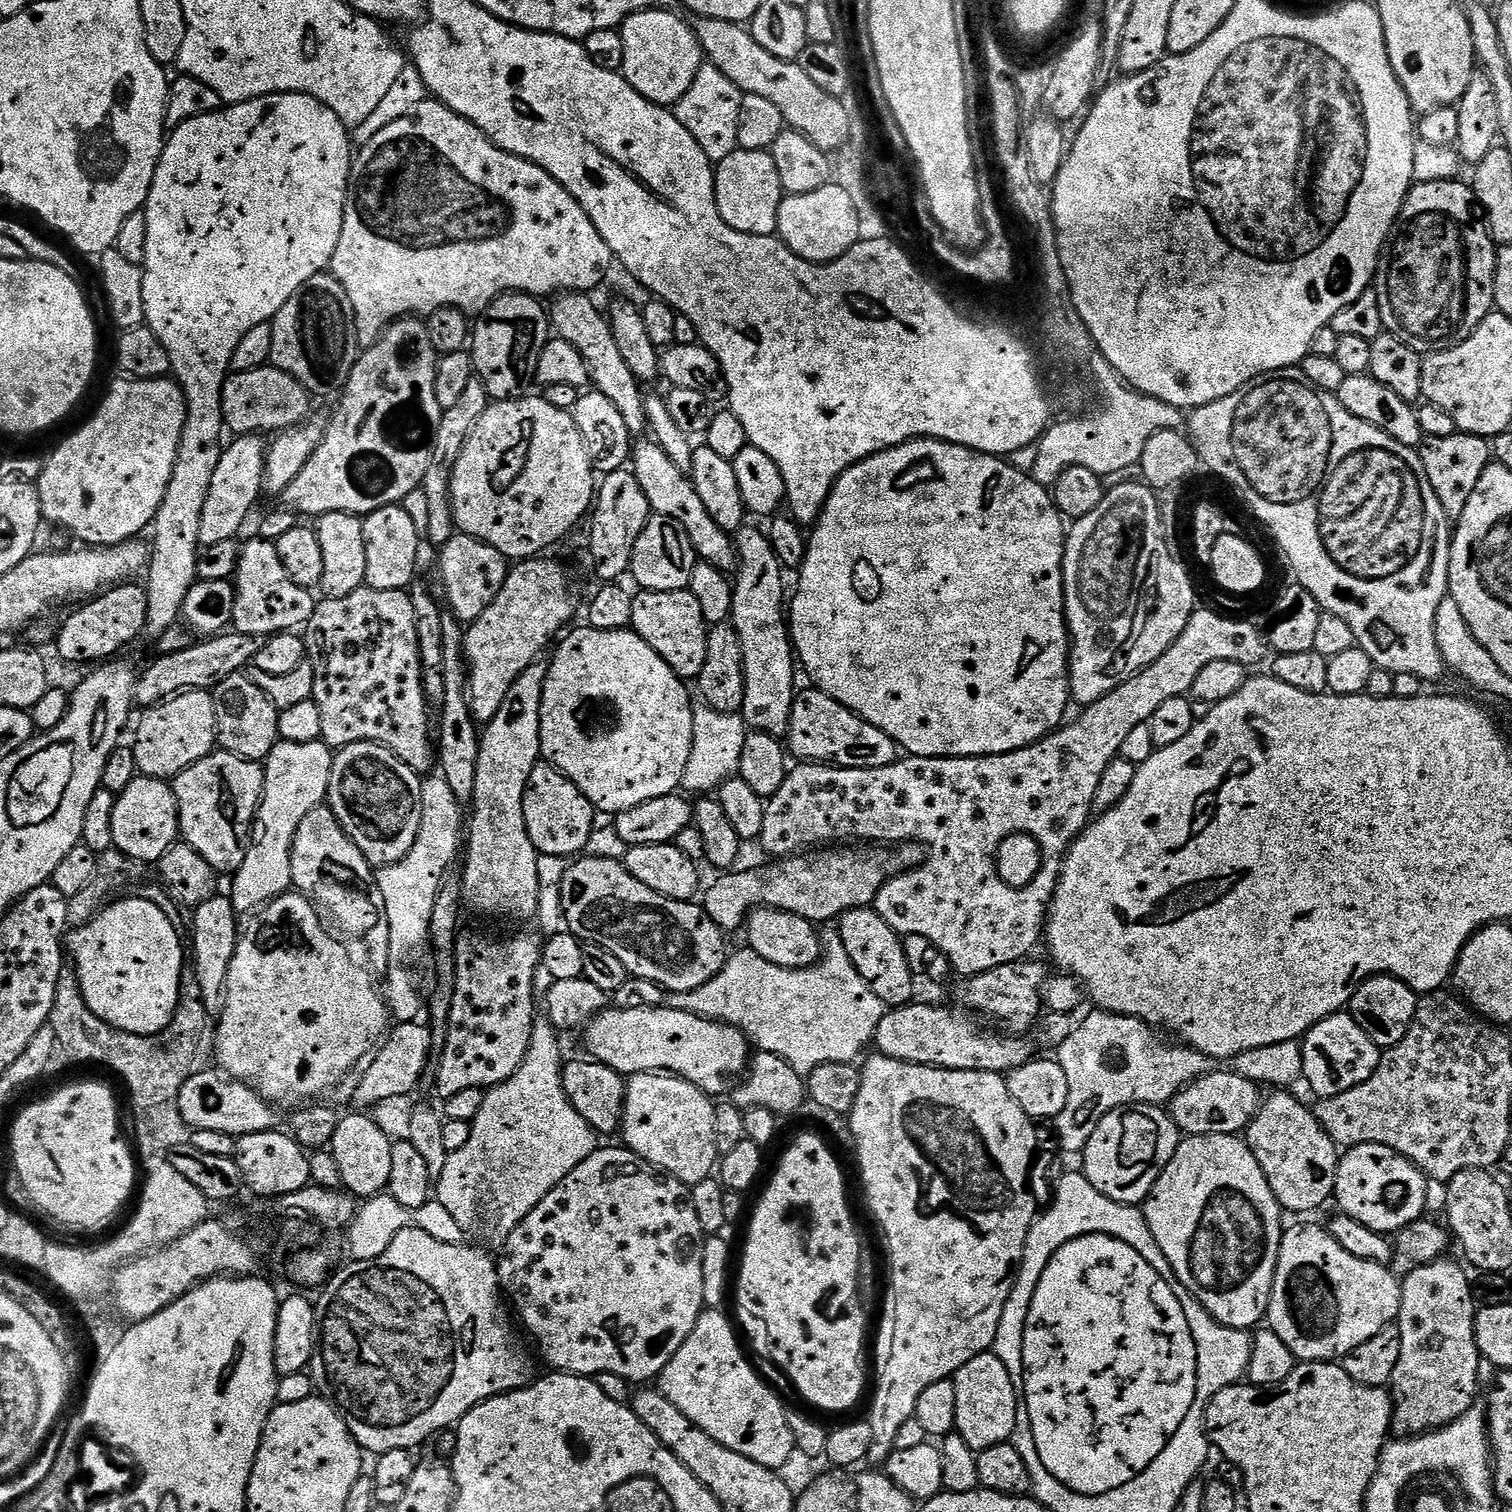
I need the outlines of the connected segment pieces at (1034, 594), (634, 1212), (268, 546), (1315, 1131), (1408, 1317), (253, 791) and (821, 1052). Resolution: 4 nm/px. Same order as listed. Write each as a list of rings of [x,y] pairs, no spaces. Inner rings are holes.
[[[917,438],[899,444],[896,448],[887,448],[885,452],[875,452],[857,464],[846,469],[836,479],[836,485],[820,511],[820,519],[816,521],[807,537],[808,553],[804,555],[804,564],[798,570],[800,581],[796,584],[796,593],[790,596],[790,611],[786,620],[790,625],[790,639],[795,655],[804,663],[813,685],[830,698],[834,698],[842,706],[862,717],[866,722],[878,726],[890,739],[910,756],[1001,756],[1019,748],[1025,748],[1041,740],[1048,733],[1056,731],[1065,723],[1064,711],[1070,705],[1068,691],[1068,658],[1070,655],[1070,637],[1068,621],[1064,618],[1064,542],[1066,539],[1066,520],[1061,515],[1053,499],[1053,493],[1045,485],[1034,480],[1027,471],[1019,472],[1008,465],[1007,459],[998,456],[987,456],[984,452],[976,452],[972,448],[963,448],[957,444],[948,444],[944,440]]]
[[[626,1146],[620,1148],[604,1148],[597,1147],[594,1154],[590,1154],[590,1158],[586,1158],[586,1162],[582,1162],[582,1166],[574,1166],[574,1170],[570,1170],[570,1174],[566,1174],[566,1178],[562,1182],[558,1182],[558,1186],[554,1186],[554,1190],[550,1190],[550,1194],[546,1194],[546,1198],[542,1198],[542,1202],[538,1202],[538,1206],[534,1206],[534,1210],[530,1210],[530,1214],[520,1225],[508,1235],[507,1240],[502,1245],[504,1253],[498,1256],[498,1271],[500,1274],[500,1286],[506,1293],[507,1299],[516,1303],[516,1308],[520,1311],[520,1316],[524,1319],[524,1324],[528,1327],[530,1335],[536,1339],[536,1344],[540,1347],[540,1352],[544,1355],[544,1360],[557,1372],[570,1372],[573,1376],[586,1376],[589,1378],[599,1377],[601,1372],[609,1372],[610,1374],[618,1374],[622,1378],[626,1378],[629,1382],[637,1382],[636,1380],[652,1380],[655,1381],[663,1368],[670,1362],[670,1358],[674,1358],[674,1354],[678,1354],[678,1350],[682,1346],[682,1342],[686,1342],[686,1338],[690,1338],[690,1334],[694,1330],[694,1326],[699,1324],[700,1317],[705,1311],[704,1303],[704,1287],[702,1286],[702,1254],[704,1253],[704,1242],[706,1233],[702,1230],[702,1222],[698,1222],[698,1214],[694,1211],[692,1205],[692,1193],[689,1185],[683,1184],[678,1178],[668,1175],[667,1172],[661,1172],[659,1168],[653,1168],[651,1164],[646,1163],[642,1158],[638,1158]]]
[[[253,538],[241,547],[234,585],[236,597],[231,627],[247,636],[267,638],[277,632],[303,629],[318,603],[309,589],[298,586],[286,574],[286,566],[282,566],[282,558],[278,558],[278,550],[271,540]]]
[[[1291,1091],[1273,1092],[1276,1093],[1261,1103],[1258,1114],[1248,1123],[1246,1143],[1254,1158],[1258,1158],[1258,1166],[1262,1166],[1281,1209],[1312,1212],[1333,1199],[1341,1153],[1311,1107],[1291,1096]]]
[[[1441,1258],[1429,1264],[1413,1267],[1411,1269],[1412,1273],[1406,1278],[1403,1277],[1400,1286],[1400,1315],[1398,1317],[1398,1327],[1402,1334],[1402,1354],[1398,1357],[1398,1367],[1394,1369],[1394,1378],[1390,1385],[1392,1394],[1391,1431],[1397,1437],[1407,1438],[1409,1436],[1422,1436],[1426,1432],[1435,1432],[1437,1428],[1444,1428],[1447,1424],[1453,1424],[1455,1420],[1462,1418],[1462,1414],[1466,1414],[1477,1403],[1476,1387],[1480,1384],[1480,1364],[1482,1365],[1482,1357],[1476,1341],[1478,1303],[1476,1304],[1475,1298],[1472,1297],[1472,1284],[1468,1281],[1467,1274],[1464,1273],[1465,1265],[1460,1264],[1455,1264],[1452,1258]]]
[[[214,750],[171,781],[180,815],[180,836],[217,874],[235,874],[248,856],[250,833],[264,795],[264,770],[255,760],[243,760]]]
[[[733,951],[724,968],[714,978],[710,978],[706,986],[698,986],[698,990],[689,992],[671,993],[671,1007],[741,1028],[757,1049],[778,1053],[782,1059],[790,1062],[790,1066],[794,1066],[799,1076],[805,1078],[826,1062],[853,1063],[857,1059],[855,1056],[867,1044],[869,1047],[873,1043],[878,1022],[882,1022],[886,1006],[847,958],[824,958],[811,968],[783,968],[774,966],[774,962],[766,962],[766,958],[756,952],[743,951]]]

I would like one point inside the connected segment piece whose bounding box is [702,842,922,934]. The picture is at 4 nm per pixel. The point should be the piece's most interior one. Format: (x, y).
(824, 888)

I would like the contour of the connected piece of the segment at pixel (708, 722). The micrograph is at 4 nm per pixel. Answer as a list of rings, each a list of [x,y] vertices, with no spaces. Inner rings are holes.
[[[696,706],[693,707],[692,713],[694,738],[690,758],[686,762],[682,788],[685,793],[712,794],[725,780],[733,779],[740,771],[746,725],[743,715],[735,712],[719,712],[707,706]]]

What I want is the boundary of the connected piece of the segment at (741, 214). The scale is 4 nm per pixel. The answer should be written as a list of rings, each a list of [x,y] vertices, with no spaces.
[[[737,148],[715,165],[716,186],[714,199],[722,222],[742,234],[776,236],[778,210],[786,195],[771,151],[742,150]]]

